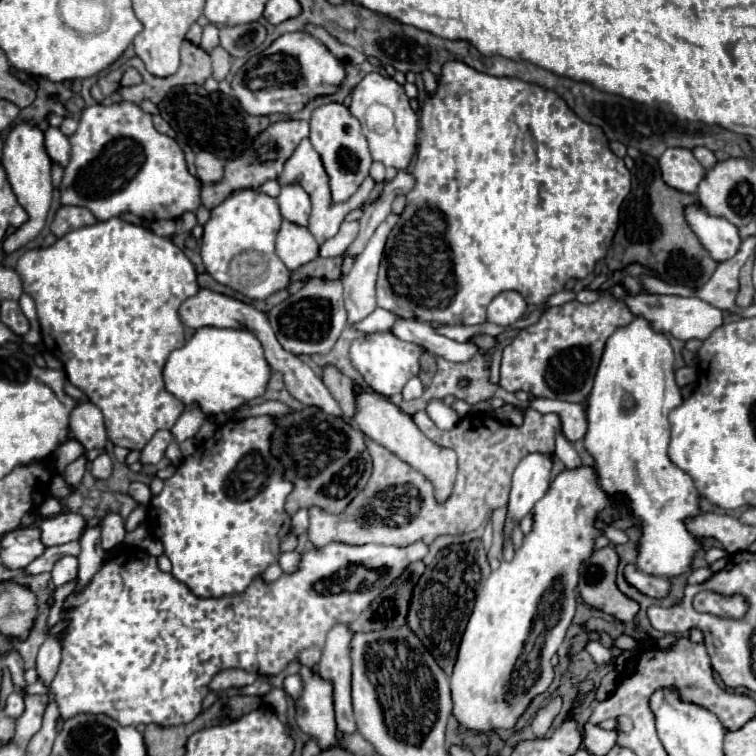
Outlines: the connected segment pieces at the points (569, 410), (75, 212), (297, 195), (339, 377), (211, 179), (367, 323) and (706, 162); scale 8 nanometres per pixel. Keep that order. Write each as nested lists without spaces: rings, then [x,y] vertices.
[[[532,399],[530,405],[540,413],[556,413],[562,421],[562,433],[568,441],[578,441],[586,435],[586,413],[580,403],[564,403],[558,399]]]
[[[60,207],[50,225],[50,231],[56,237],[64,237],[68,231],[94,225],[94,223],[96,223],[96,217],[86,207]]]
[[[296,183],[282,185],[280,195],[278,195],[278,205],[280,205],[280,213],[284,219],[296,225],[308,225],[310,197],[300,185]]]
[[[324,367],[324,377],[322,379],[324,379],[324,385],[328,387],[328,391],[332,393],[332,397],[338,401],[344,415],[348,419],[352,419],[352,423],[354,423],[354,413],[356,413],[354,383],[346,375],[336,371],[334,367]]]
[[[208,151],[196,153],[194,165],[196,165],[196,173],[198,173],[198,177],[200,177],[202,183],[216,183],[216,181],[222,179],[224,165],[212,153],[208,153]]]
[[[376,309],[372,315],[368,315],[364,321],[356,323],[354,329],[364,333],[376,333],[376,331],[388,331],[396,321],[396,315],[384,309]]]
[[[696,147],[692,153],[696,155],[696,159],[698,159],[706,169],[712,169],[712,167],[718,163],[716,157],[714,157],[714,153],[712,153],[710,149],[706,149],[706,147]]]

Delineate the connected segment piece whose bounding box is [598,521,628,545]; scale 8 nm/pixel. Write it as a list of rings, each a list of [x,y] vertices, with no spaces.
[[[602,521],[598,523],[598,527],[606,531],[606,537],[610,539],[610,543],[614,543],[614,545],[622,545],[622,543],[628,543],[628,535],[626,535],[624,531],[620,531],[620,529],[616,529],[616,527],[608,527],[608,525],[604,525]]]

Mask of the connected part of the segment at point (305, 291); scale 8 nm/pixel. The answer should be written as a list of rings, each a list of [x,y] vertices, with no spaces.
[[[312,279],[306,287],[302,287],[298,293],[290,295],[286,301],[276,305],[268,313],[270,325],[280,341],[280,345],[294,353],[306,353],[306,355],[326,355],[334,343],[338,341],[342,329],[346,329],[346,309],[342,299],[342,279],[328,281],[328,279]]]

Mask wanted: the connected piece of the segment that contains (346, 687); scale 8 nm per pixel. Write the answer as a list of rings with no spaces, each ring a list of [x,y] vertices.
[[[338,623],[326,635],[326,643],[322,647],[320,673],[324,679],[330,679],[334,685],[334,707],[336,707],[336,723],[338,731],[354,733],[356,721],[352,715],[352,697],[350,697],[350,679],[352,679],[352,663],[350,663],[350,641],[354,631],[350,625]]]

